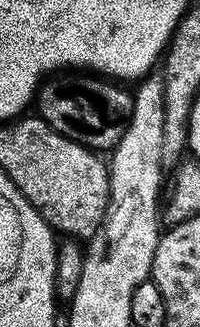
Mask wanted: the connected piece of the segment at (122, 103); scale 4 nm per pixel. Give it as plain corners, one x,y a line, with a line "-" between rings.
60,76
55,80
45,81
41,85
38,91
38,106
40,102
38,117
46,124
50,124
50,128
54,128
54,132
65,134
70,140
88,147
93,152
111,151
122,140
122,136
128,127
128,121
132,119
133,91
131,89
123,90
120,87
123,85
117,84
115,81
103,76
80,76
84,78
64,77
68,76

